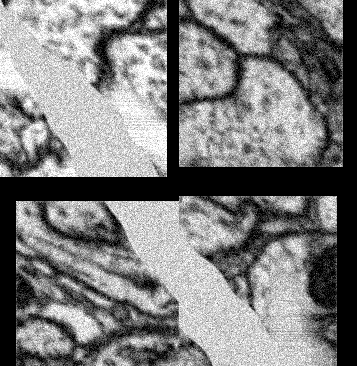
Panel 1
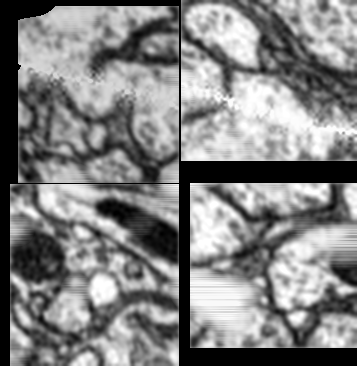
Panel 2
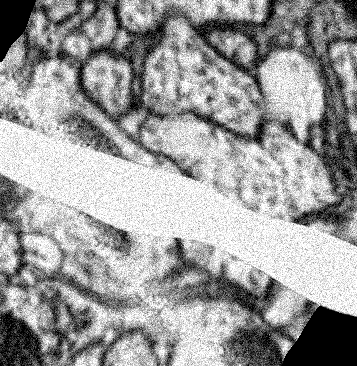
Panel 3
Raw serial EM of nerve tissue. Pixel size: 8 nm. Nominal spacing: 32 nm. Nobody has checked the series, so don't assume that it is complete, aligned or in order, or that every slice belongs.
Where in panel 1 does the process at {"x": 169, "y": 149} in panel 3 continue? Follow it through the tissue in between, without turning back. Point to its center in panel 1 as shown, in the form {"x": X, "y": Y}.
{"x": 265, "y": 140}

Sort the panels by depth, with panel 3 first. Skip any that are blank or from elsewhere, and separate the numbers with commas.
3, 2, 1

